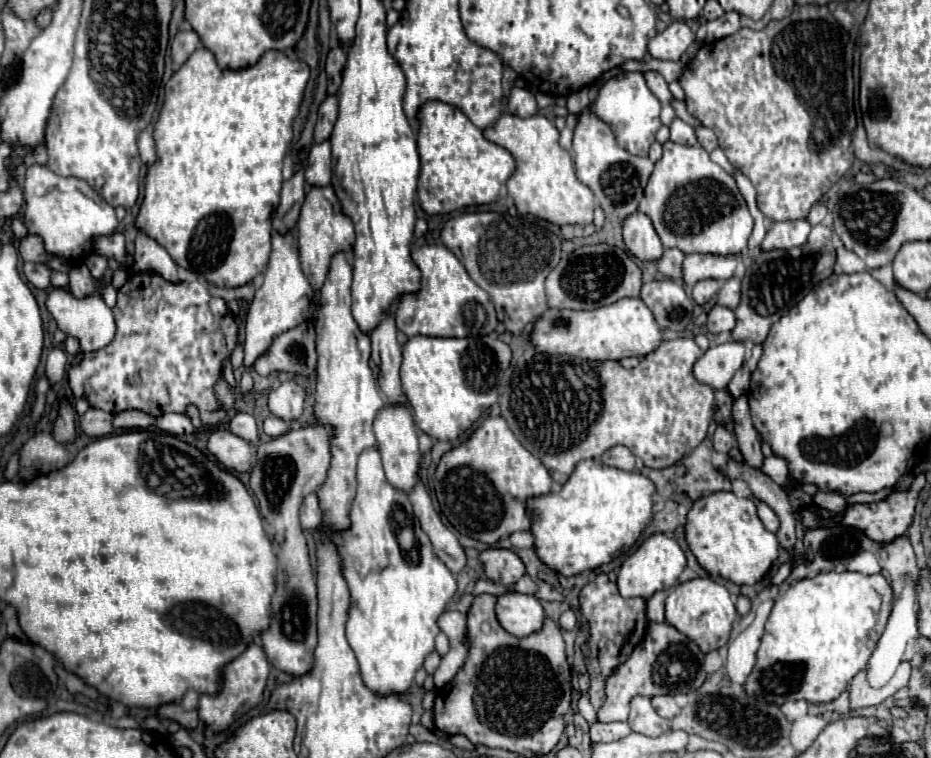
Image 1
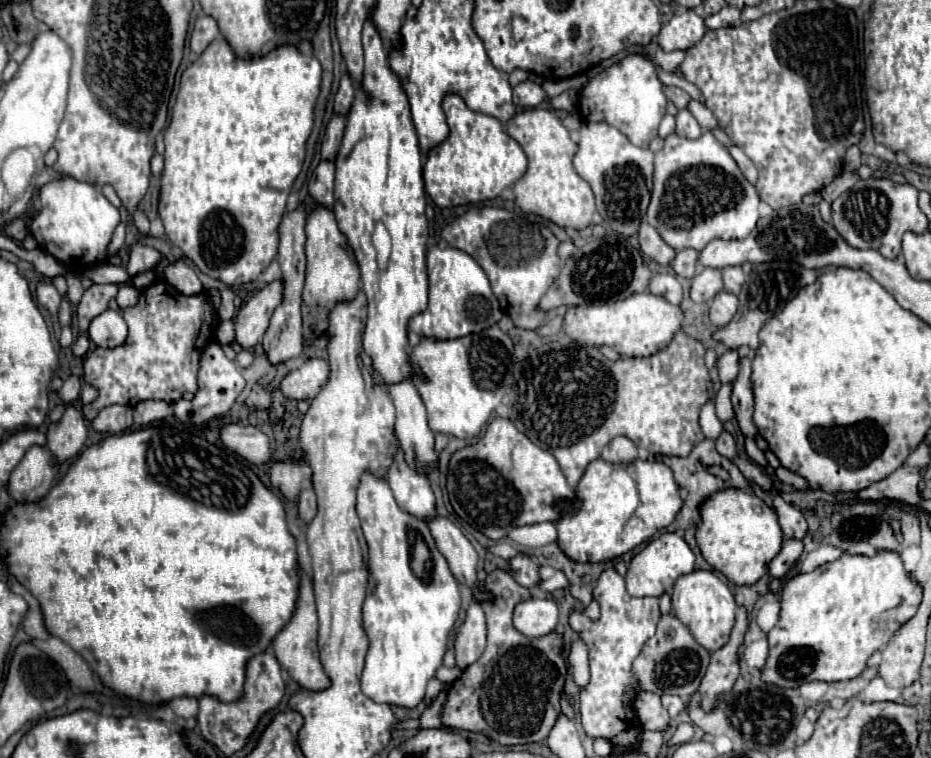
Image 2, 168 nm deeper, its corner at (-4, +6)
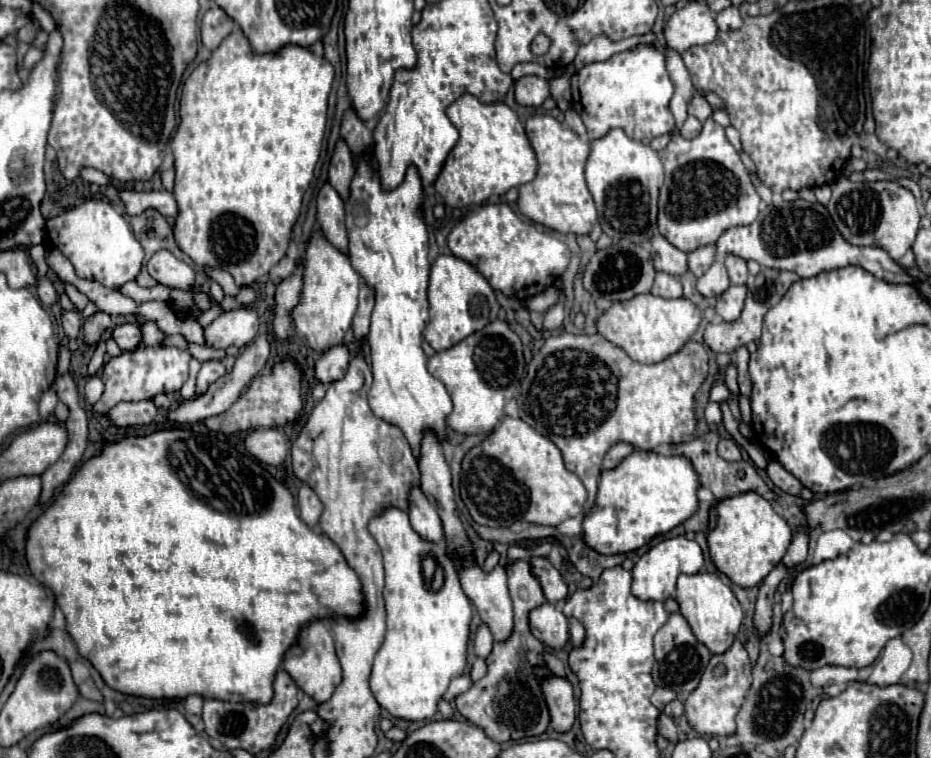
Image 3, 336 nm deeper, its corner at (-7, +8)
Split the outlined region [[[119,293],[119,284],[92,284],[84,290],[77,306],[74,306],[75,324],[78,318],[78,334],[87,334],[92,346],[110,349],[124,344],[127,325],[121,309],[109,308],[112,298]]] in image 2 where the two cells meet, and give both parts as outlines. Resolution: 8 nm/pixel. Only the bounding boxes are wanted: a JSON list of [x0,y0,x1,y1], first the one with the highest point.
[[74,284,119,334],[87,308,127,349]]

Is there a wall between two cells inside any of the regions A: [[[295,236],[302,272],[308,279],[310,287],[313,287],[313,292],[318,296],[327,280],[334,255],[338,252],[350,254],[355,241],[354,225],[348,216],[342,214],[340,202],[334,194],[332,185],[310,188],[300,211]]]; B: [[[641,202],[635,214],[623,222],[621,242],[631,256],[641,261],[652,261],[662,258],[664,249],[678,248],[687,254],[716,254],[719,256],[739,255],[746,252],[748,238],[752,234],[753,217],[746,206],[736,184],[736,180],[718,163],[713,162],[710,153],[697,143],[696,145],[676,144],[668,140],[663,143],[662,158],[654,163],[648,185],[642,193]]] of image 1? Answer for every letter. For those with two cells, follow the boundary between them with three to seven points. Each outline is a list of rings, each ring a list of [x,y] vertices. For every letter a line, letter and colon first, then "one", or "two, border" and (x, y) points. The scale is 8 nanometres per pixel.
A: one
B: two, border (637, 211), (641, 211), (649, 219), (665, 248)

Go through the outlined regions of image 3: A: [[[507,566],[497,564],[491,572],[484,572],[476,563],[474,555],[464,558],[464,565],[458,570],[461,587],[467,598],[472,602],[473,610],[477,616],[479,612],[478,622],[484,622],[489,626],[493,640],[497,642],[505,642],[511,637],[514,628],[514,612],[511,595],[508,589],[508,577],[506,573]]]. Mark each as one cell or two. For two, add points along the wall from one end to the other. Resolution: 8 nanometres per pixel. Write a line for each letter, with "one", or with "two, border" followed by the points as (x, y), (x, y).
A: one

